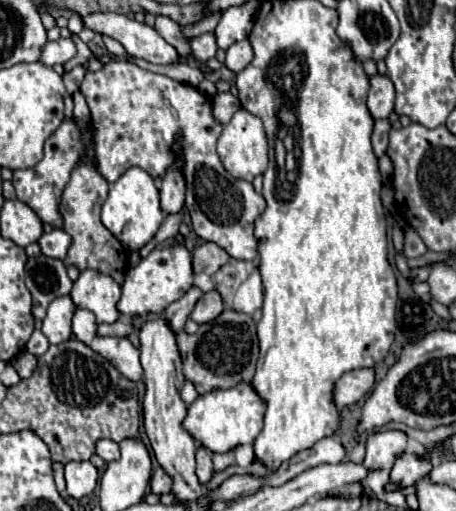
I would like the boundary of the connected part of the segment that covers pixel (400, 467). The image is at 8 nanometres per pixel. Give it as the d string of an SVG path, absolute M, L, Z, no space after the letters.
M403 453L391 471L391 481L401 487L413 485L423 479L431 471L431 467L431 461L423 461L423 457L415 453Z

